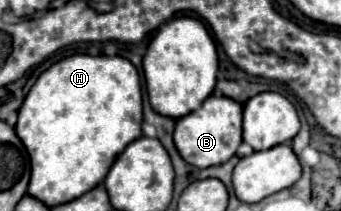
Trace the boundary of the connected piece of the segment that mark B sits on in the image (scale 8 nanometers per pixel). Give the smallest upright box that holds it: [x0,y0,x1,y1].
[174,93,242,169]

